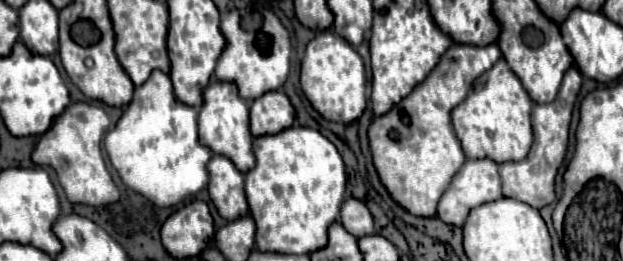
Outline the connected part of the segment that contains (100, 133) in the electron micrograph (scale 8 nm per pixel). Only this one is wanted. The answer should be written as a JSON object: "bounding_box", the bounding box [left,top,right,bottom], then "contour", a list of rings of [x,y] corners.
{"bounding_box":[32,102,120,205],"contour":[[[75,102],[62,111],[62,117],[54,119],[54,125],[38,137],[32,161],[40,167],[52,167],[70,203],[84,205],[108,205],[120,197],[118,187],[102,159],[102,139],[108,131],[110,119],[101,105]]]}

